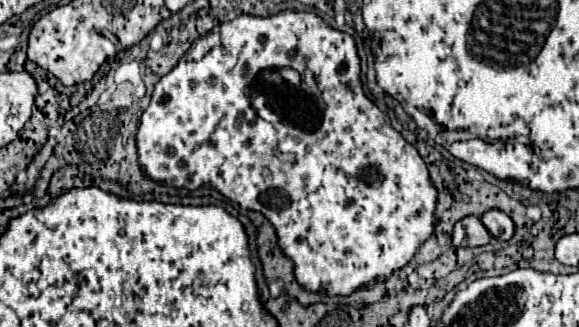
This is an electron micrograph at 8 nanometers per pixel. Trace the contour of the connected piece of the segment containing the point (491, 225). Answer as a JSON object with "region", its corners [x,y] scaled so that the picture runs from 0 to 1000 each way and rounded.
{"region":[[[851,639],[851,645],[841,645],[838,657],[831,657],[831,682],[845,706],[845,719],[851,719],[858,731],[876,737],[886,725],[886,706],[889,706],[886,676],[879,670],[879,657],[872,657],[862,639]]]}

